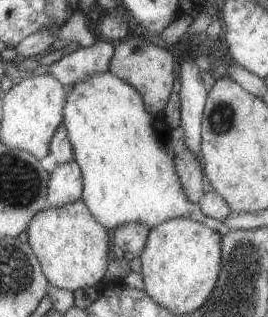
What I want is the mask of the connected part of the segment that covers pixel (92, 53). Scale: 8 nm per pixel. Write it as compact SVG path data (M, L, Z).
M94 40L88 47L80 46L76 53L65 55L49 65L48 72L67 89L82 82L92 74L109 71L109 61L113 56L110 42Z

